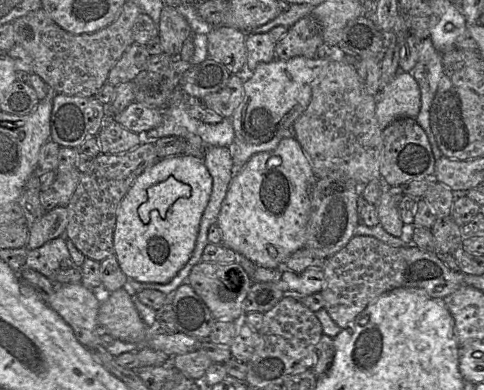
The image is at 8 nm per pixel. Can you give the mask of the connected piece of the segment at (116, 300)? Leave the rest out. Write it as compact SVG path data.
M124 287L111 292L109 297L100 303L98 324L102 332L110 334L115 339L127 343L136 343L139 344L139 347L160 350L169 357L198 350L202 341L182 332L164 333L157 321L148 327L134 305L133 296Z

